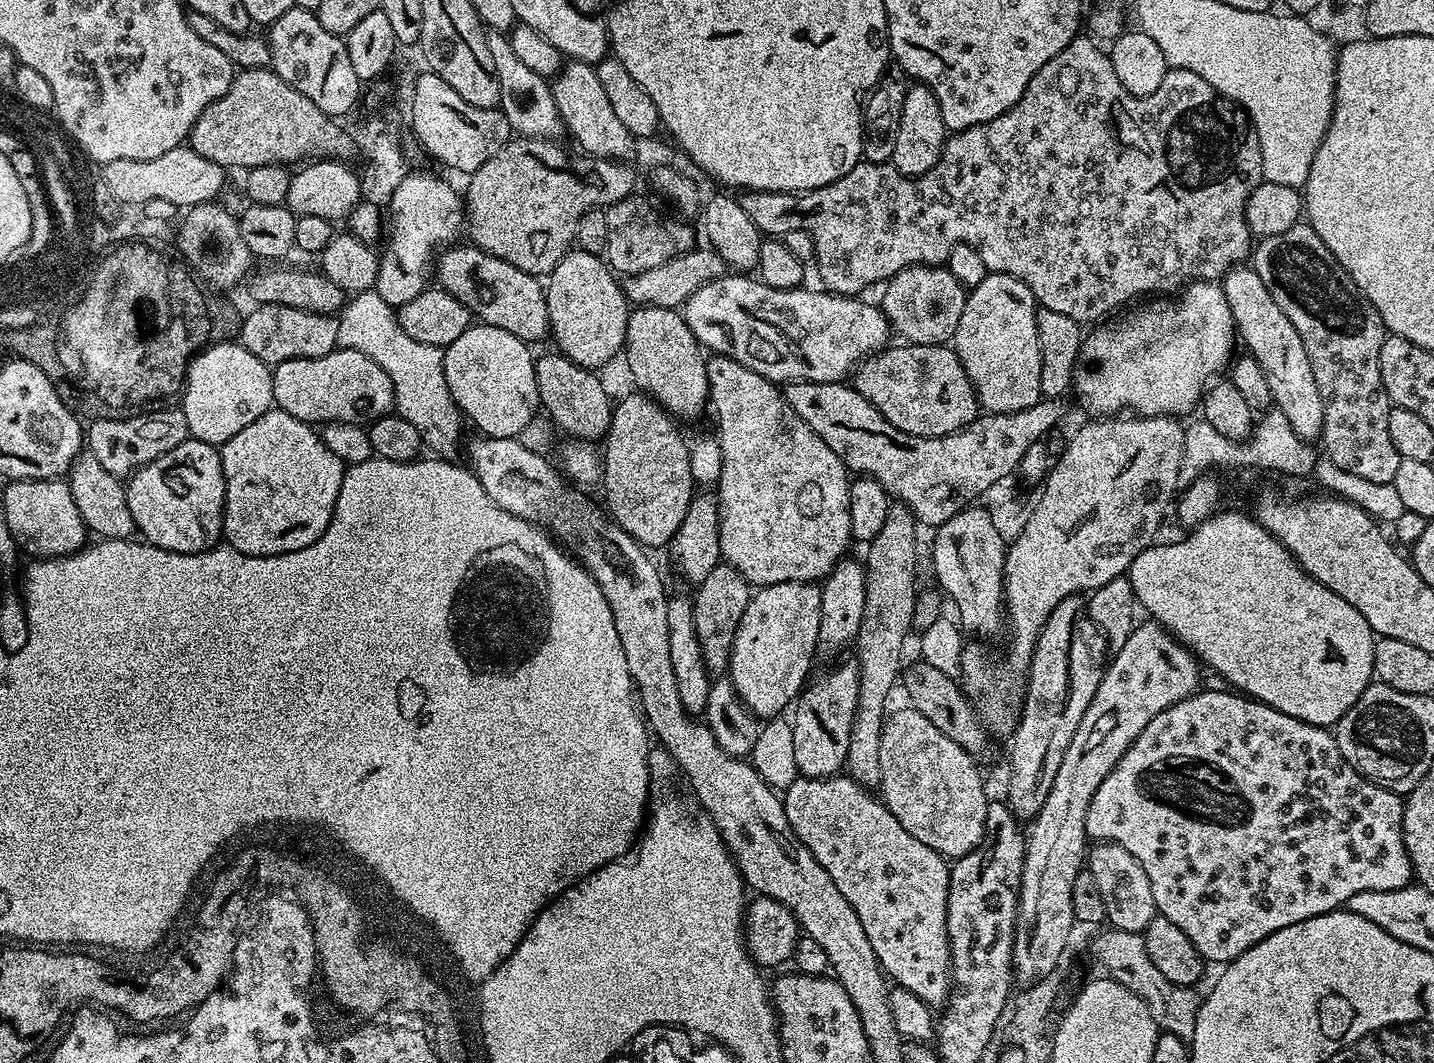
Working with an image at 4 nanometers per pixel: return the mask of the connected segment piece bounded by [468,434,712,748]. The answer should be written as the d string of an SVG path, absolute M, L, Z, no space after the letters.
M483 434L475 438L477 440L468 448L468 456L472 459L470 471L478 478L478 482L482 482L482 490L486 490L486 494L490 494L492 501L502 506L502 510L532 524L539 524L557 537L565 536L572 543L571 551L575 559L584 565L594 582L598 582L602 594L606 594L610 614L614 614L614 630L618 630L618 642L622 642L622 654L626 654L626 670L630 670L634 692L638 697L638 707L651 735L655 739L657 736L661 740L657 741L668 748L710 744L712 739L707 723L689 716L678 694L674 665L670 663L670 626L666 626L669 593L664 592L664 580L660 577L655 562L647 556L649 553L611 519L604 516L600 518L592 508L579 508L576 503L579 502L580 496L568 486L569 481L559 471L555 472L544 454L528 447L523 439L494 438Z

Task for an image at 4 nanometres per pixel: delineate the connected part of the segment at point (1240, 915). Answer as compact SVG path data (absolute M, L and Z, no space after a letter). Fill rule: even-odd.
M1197 690L1182 702L1162 710L1162 714L1152 719L1150 726L1138 734L1132 748L1126 750L1118 766L1106 774L1102 786L1094 794L1088 807L1086 830L1093 841L1121 844L1130 850L1130 854L1134 854L1134 858L1138 858L1142 870L1146 870L1150 878L1157 913L1170 918L1170 922L1174 922L1174 926L1178 926L1178 930L1182 930L1182 934L1194 942L1198 954L1205 961L1212 963L1213 960L1219 966L1227 965L1228 961L1238 958L1286 926L1343 909L1348 900L1354 898L1354 894L1362 894L1362 890L1398 890L1413 883L1412 863L1404 845L1404 800L1401 793L1359 776L1350 762L1342 758L1336 737L1328 728L1290 718L1290 714L1282 714L1260 700L1232 690L1204 691Z

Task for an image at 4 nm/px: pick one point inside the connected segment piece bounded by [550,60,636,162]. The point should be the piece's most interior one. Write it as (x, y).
(586, 114)

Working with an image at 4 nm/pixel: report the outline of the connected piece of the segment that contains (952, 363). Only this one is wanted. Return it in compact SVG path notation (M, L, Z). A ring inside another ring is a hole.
M900 342L897 345L897 348L888 346L881 351L874 352L856 365L854 369L854 380L856 376L854 387L856 392L862 394L862 398L866 398L866 402L870 402L870 406L878 409L882 414L882 418L886 418L886 422L890 422L890 426L894 426L906 434L914 434L915 436L945 436L946 434L956 432L960 428L967 428L968 425L973 424L978 418L978 413L981 411L980 401L976 399L974 386L970 382L970 378L958 358L955 347L949 346L948 344L910 344L907 342Z

